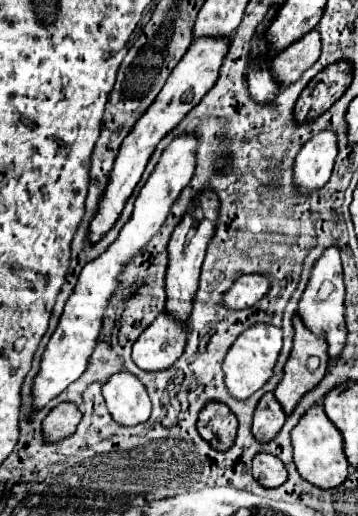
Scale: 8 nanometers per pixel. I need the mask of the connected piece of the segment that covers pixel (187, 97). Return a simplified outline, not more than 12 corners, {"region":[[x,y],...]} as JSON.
{"region":[[196,39],[122,141],[90,225],[118,219],[152,151],[216,83],[228,39]]}

